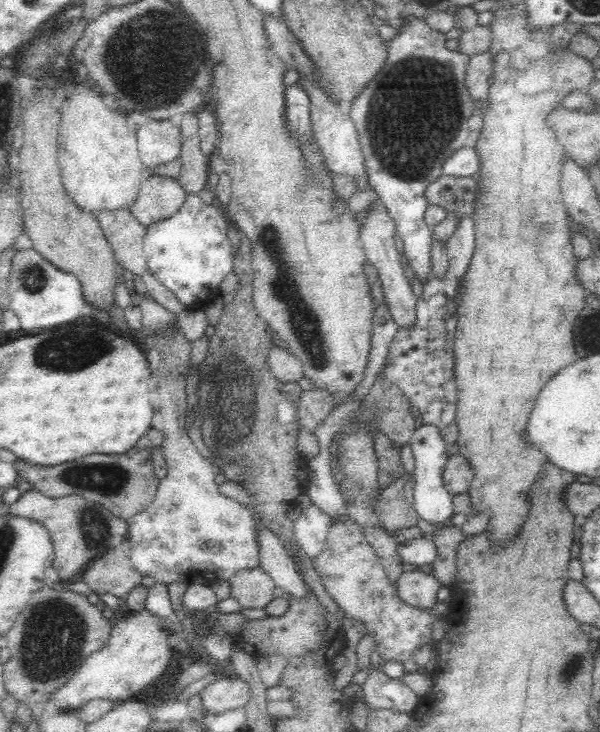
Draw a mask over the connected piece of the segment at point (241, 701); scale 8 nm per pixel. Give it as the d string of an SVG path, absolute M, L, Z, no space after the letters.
M234 676L219 678L198 693L207 714L222 714L245 708L251 697L248 685Z

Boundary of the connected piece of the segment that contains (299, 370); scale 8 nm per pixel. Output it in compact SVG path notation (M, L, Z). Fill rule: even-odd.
M273 345L269 352L268 370L282 385L297 384L305 377L304 367L296 356Z

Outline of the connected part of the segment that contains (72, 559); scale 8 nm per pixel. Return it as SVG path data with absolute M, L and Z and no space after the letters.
M32 488L21 493L9 506L7 513L33 520L48 531L54 549L51 567L60 576L60 582L70 582L72 578L76 578L84 570L84 566L100 557L109 545L117 545L127 536L126 520L116 518L102 505L91 503L77 494L50 498Z

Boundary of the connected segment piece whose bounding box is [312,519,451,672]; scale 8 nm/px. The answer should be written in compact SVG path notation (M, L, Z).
M350 519L332 521L326 550L312 562L328 595L348 617L364 627L366 635L374 639L381 663L398 663L404 667L405 672L416 672L414 652L432 642L430 632L433 624L449 615L451 602L434 602L434 606L423 611L400 600L378 553L365 539L360 527Z

